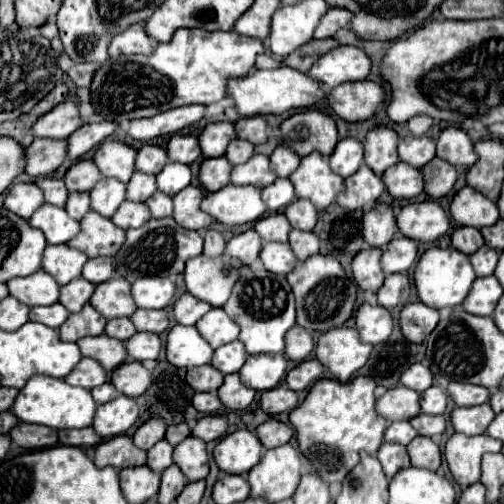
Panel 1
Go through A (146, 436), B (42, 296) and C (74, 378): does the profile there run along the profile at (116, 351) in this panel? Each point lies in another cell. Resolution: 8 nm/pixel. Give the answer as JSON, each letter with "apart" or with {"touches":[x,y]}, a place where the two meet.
{"A":"apart","B":"apart","C":{"touches":[96,362]}}

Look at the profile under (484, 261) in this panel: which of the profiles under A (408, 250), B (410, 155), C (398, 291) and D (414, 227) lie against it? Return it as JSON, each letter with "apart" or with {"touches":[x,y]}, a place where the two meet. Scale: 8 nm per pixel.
{"A":"apart","B":"apart","C":"apart","D":"apart"}

